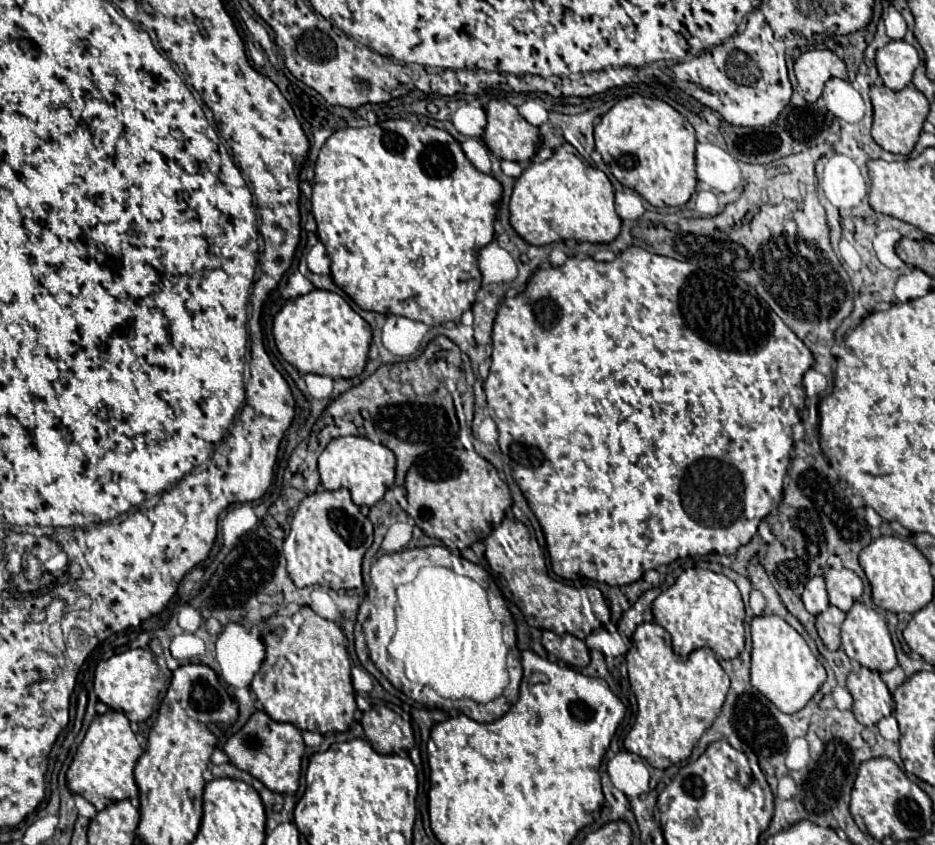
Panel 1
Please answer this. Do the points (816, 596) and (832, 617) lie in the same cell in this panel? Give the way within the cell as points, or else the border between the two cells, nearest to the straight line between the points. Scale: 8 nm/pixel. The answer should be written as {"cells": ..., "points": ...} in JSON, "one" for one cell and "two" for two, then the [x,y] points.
{"cells":"two","points":[[815,616],[818,616],[820,613],[826,611],[826,609],[828,609],[828,607],[831,604]]}

